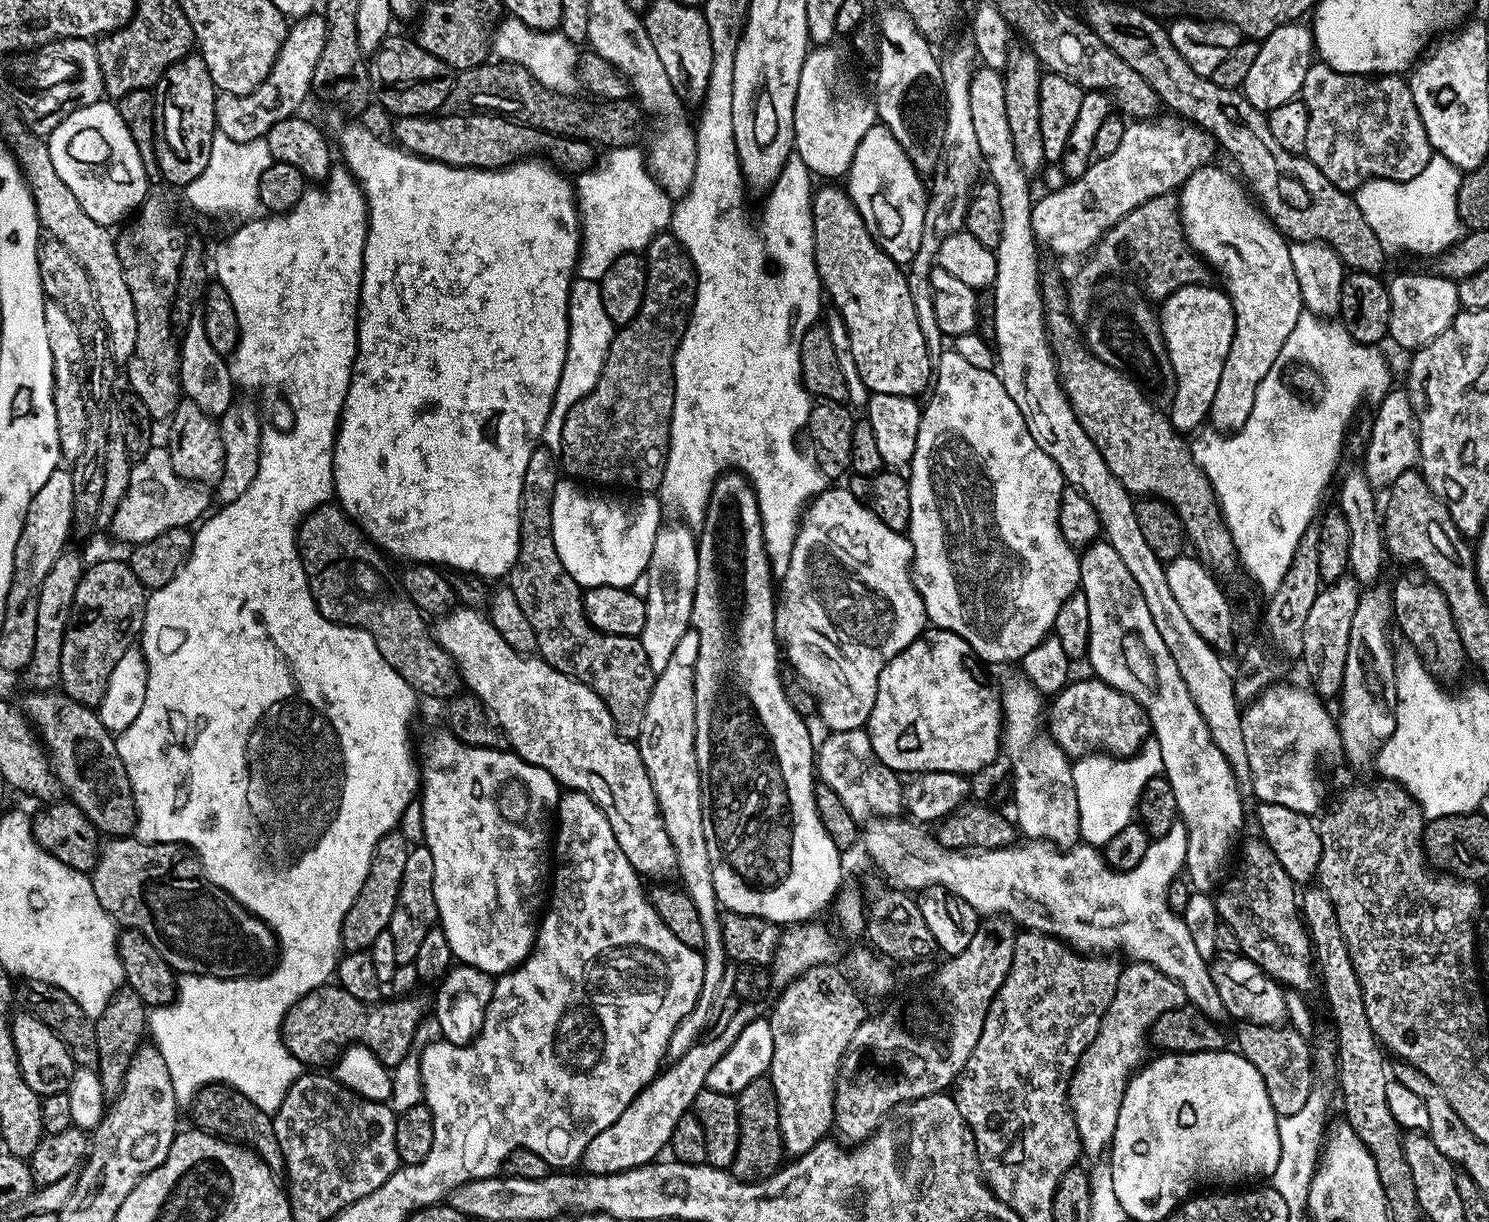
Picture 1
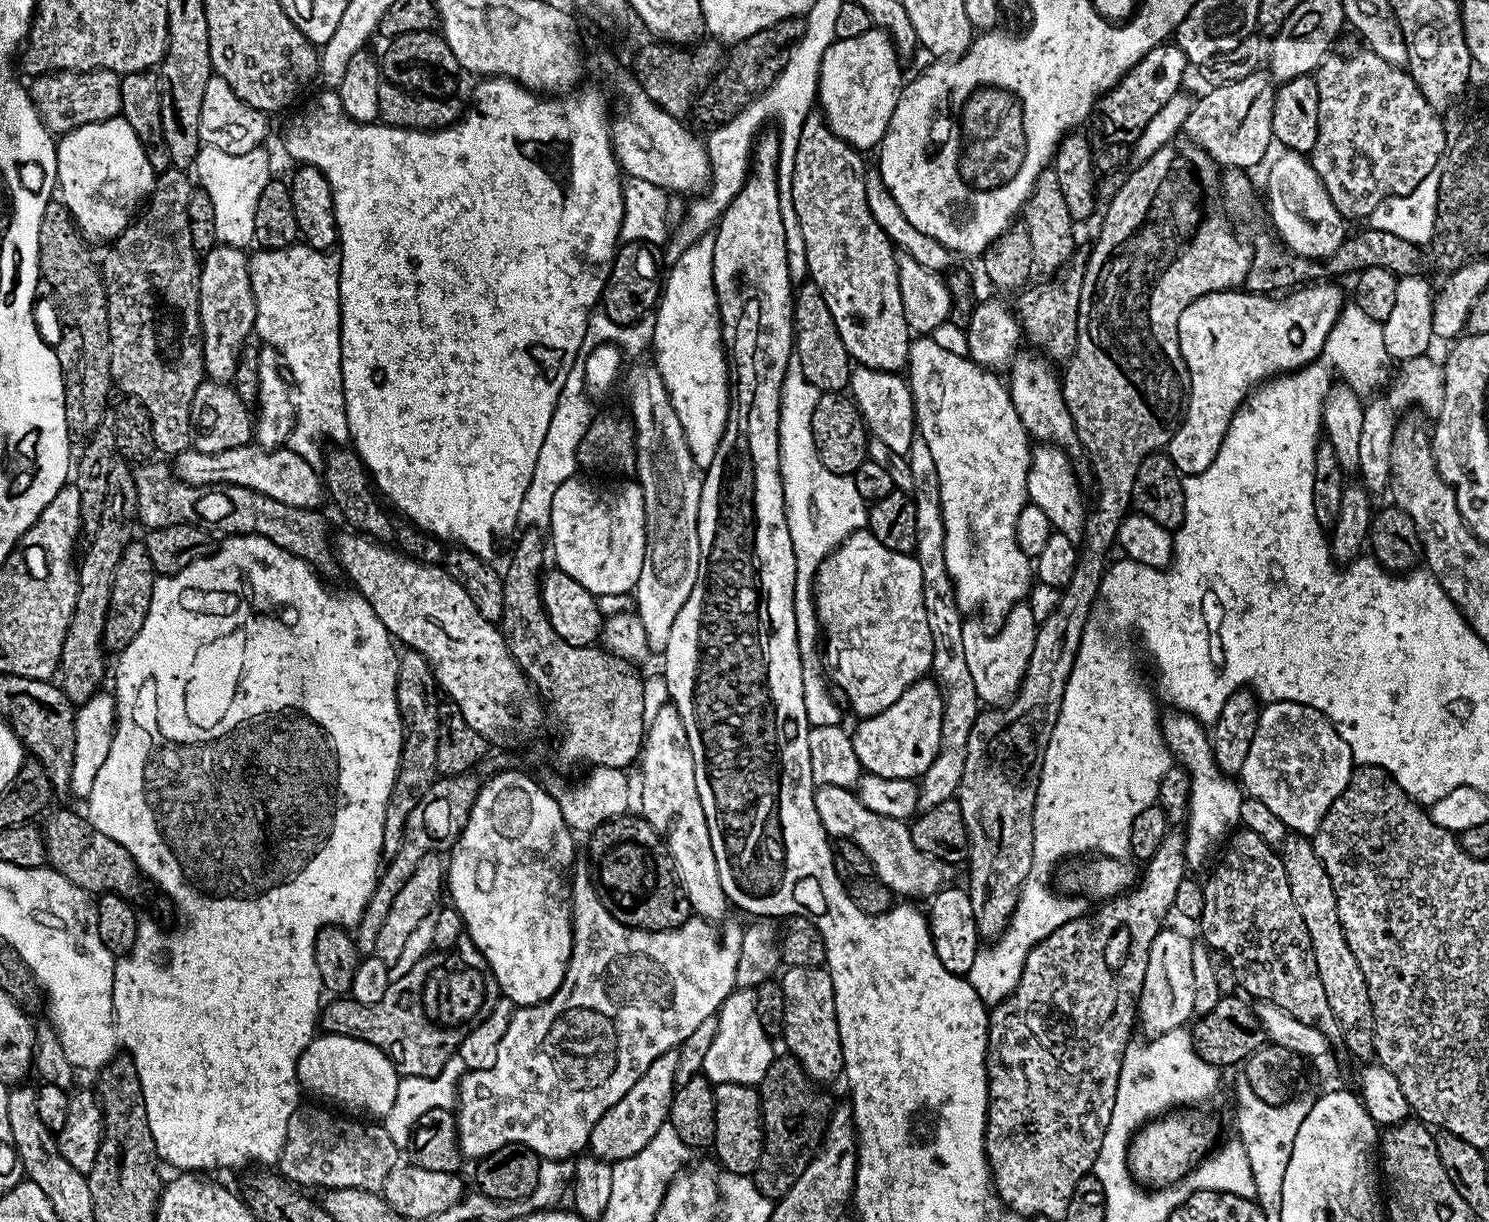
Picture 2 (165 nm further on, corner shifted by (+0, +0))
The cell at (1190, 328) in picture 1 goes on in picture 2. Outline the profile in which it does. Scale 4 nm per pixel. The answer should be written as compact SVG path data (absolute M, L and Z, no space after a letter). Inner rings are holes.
M1312 282L1279 298L1247 290L1211 292L1182 310L1178 342L1190 373L1188 412L1166 449L1181 477L1202 474L1214 462L1232 415L1253 389L1320 359L1326 338L1346 303L1343 290L1336 284Z

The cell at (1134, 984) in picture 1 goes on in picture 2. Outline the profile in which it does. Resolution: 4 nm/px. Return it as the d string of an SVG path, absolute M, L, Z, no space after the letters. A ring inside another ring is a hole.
M1162 930L1150 946L1150 962L1138 1001L1138 1028L1155 1038L1175 1028L1184 1028L1194 1016L1193 941L1180 932ZM1189 1019L1189 1020L1188 1020ZM1188 1020L1188 1021L1187 1021Z

